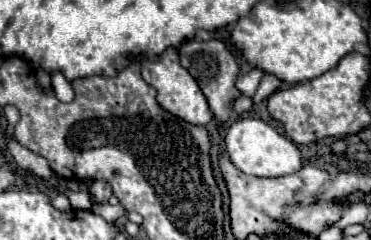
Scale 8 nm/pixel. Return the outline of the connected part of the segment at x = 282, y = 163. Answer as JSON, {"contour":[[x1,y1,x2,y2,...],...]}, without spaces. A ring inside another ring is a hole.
{"contour":[[256,118,236,120,228,128,224,142,226,142,226,150,228,150,232,164,240,168,244,174,252,174,260,178,276,178,276,176,294,174,304,166,298,146,290,138,278,134,270,124,256,120]]}

